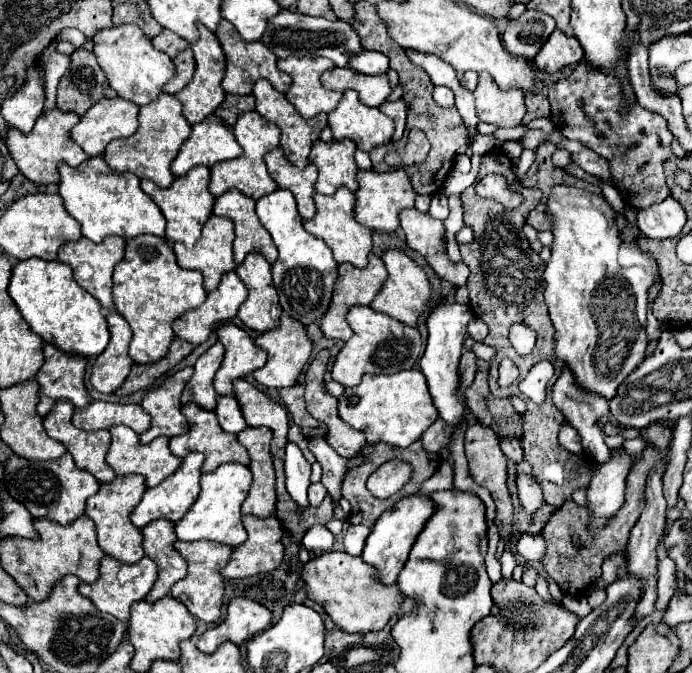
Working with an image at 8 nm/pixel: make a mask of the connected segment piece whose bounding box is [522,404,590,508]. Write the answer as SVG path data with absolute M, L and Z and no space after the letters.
M528 404L528 410L524 412L524 434L522 434L524 460L530 462L532 476L544 492L544 500L554 508L560 508L566 500L570 500L574 490L588 488L590 484L588 458L566 452L566 448L562 448L558 442L558 432L562 424L566 424L566 418L554 404Z

